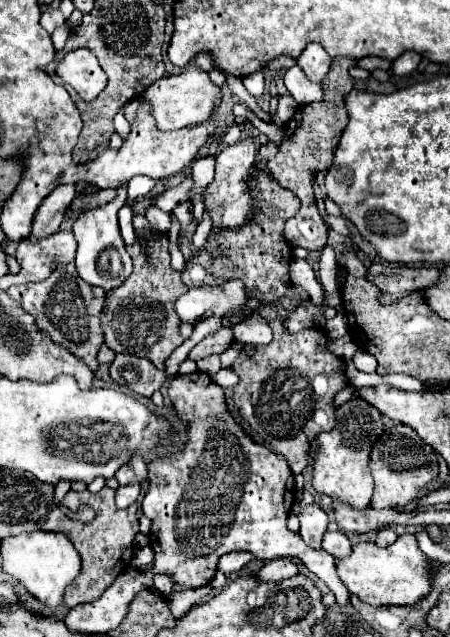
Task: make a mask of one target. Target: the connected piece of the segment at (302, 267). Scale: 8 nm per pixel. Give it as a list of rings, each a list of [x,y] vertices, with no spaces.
[[[298,258],[292,260],[290,278],[292,278],[294,286],[300,286],[300,288],[304,288],[304,292],[310,294],[310,300],[314,302],[315,306],[320,307],[322,305],[325,292],[323,287],[316,282],[314,270],[310,268],[310,264],[306,260],[298,260]]]

